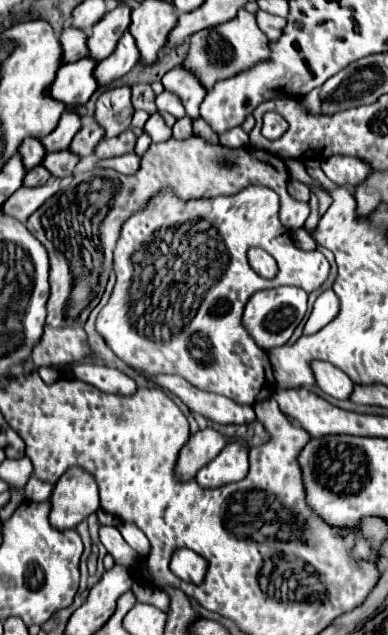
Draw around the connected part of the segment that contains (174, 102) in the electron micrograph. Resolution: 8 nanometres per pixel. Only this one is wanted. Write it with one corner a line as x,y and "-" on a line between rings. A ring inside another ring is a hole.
166,90
156,98
156,106
158,106
158,110
170,112
176,118
182,118
186,114
186,110
184,110
184,106
180,102
180,96
172,94
172,92
166,92

